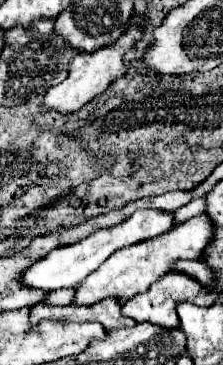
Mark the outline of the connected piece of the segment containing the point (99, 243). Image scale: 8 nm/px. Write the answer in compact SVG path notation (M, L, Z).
M155 208L135 210L135 214L131 214L127 220L123 220L117 226L101 228L101 230L93 232L91 236L75 242L75 244L59 246L59 248L47 252L35 264L25 268L25 272L21 272L21 284L29 286L29 288L39 288L39 290L45 290L45 292L53 292L53 290L61 290L61 288L73 288L81 280L85 280L93 270L97 270L115 250L129 246L129 244L137 244L141 240L155 238L163 232L169 232L173 226L175 226L173 212L159 212Z

